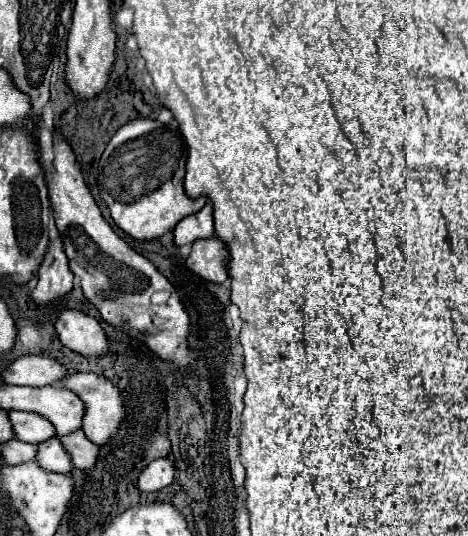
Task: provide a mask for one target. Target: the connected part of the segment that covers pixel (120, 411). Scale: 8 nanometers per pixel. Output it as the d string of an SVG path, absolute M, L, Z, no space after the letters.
M75 372L75 374L67 376L61 384L65 388L69 388L71 392L75 392L85 402L85 416L83 416L83 432L85 432L85 436L91 442L95 442L97 446L109 444L119 434L119 426L127 416L125 406L123 406L123 398L121 398L121 390L111 380L107 380L105 376L85 374L85 372Z

